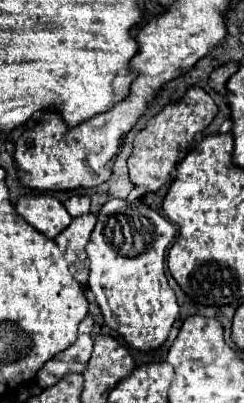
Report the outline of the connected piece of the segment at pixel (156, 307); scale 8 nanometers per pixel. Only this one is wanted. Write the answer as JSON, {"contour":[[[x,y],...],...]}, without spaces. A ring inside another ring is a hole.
{"contour":[[[111,199],[101,207],[97,215],[97,225],[85,247],[91,263],[87,281],[89,289],[95,293],[95,301],[101,307],[105,323],[113,331],[117,331],[133,349],[151,351],[163,345],[179,315],[175,293],[165,277],[165,249],[175,239],[175,235],[177,235],[175,225],[169,223],[165,217],[161,217],[157,211],[149,209],[147,205],[127,203],[125,199]]]}

